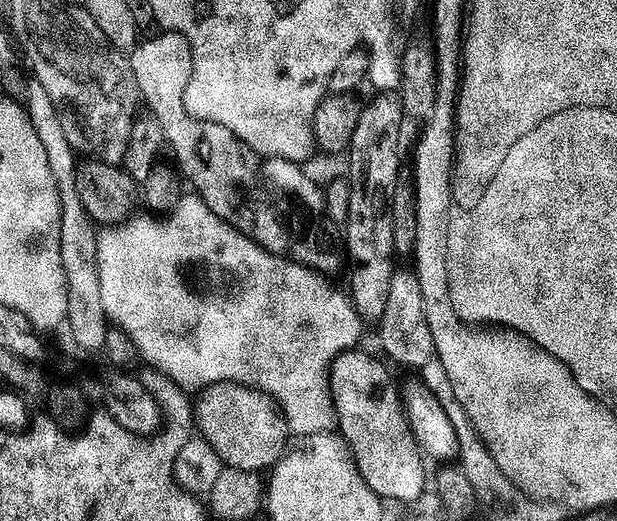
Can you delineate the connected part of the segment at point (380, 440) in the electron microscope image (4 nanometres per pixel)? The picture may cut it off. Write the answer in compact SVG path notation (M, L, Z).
M353 348L344 351L332 361L328 383L332 389L332 403L336 409L338 433L352 450L352 458L356 461L362 480L366 480L366 484L382 500L392 498L390 500L393 503L417 501L421 497L419 494L424 490L424 466L420 463L422 451L416 445L416 437L412 435L408 419L404 416L397 383L394 378L392 382L387 368L378 359L367 358L360 348Z

